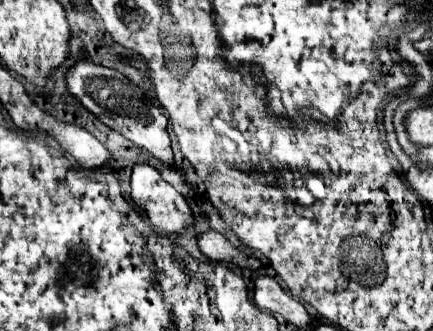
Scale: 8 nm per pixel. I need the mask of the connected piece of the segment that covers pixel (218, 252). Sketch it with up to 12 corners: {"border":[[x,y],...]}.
{"border":[[221,232],[197,234],[199,250],[211,260],[227,260],[251,270],[261,262],[245,256]]}

